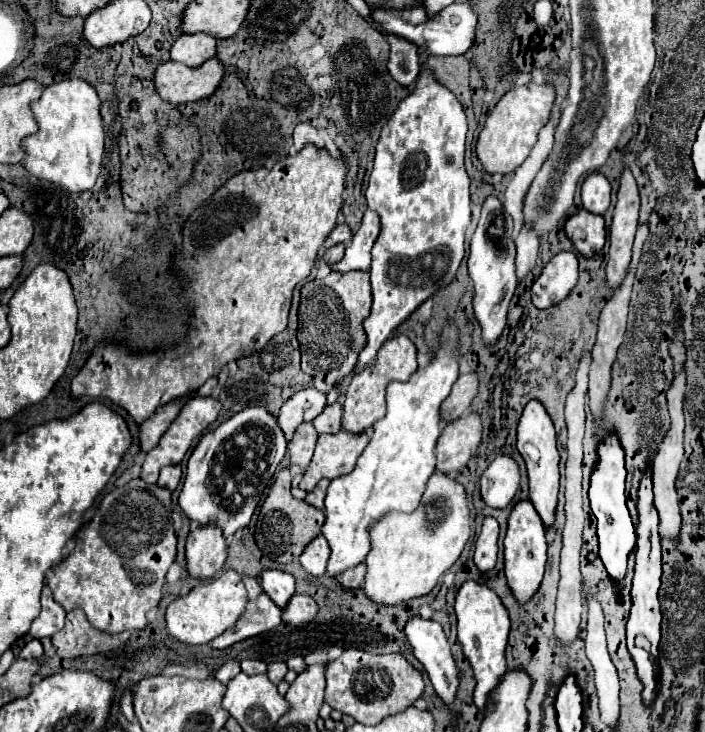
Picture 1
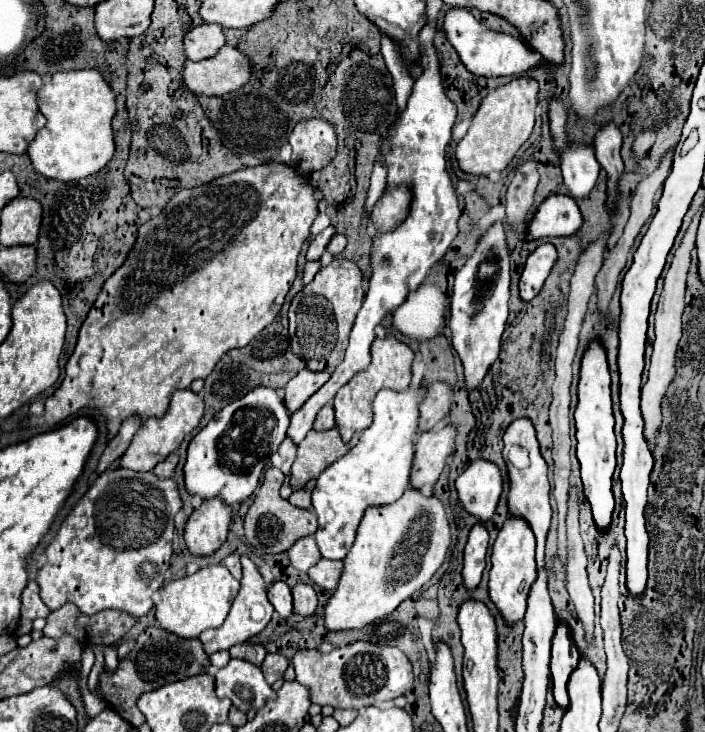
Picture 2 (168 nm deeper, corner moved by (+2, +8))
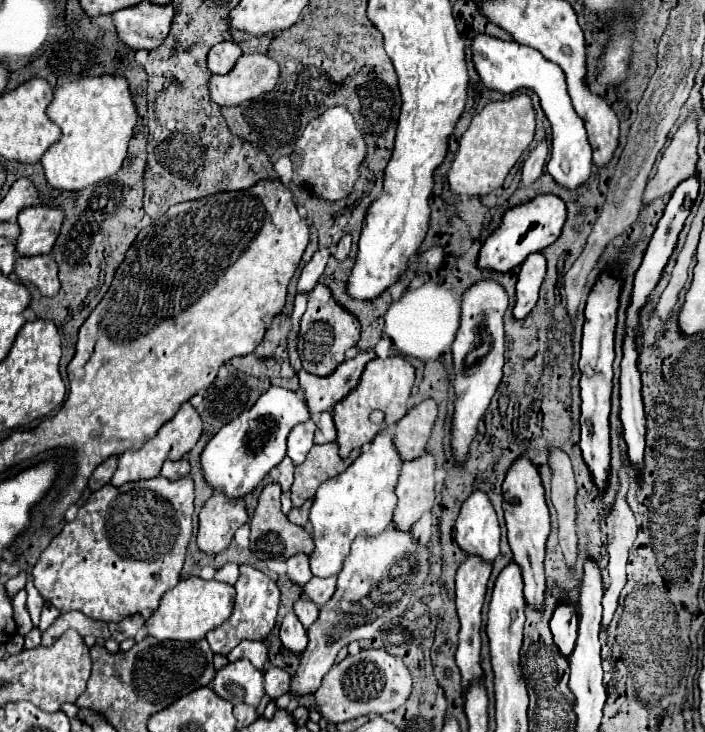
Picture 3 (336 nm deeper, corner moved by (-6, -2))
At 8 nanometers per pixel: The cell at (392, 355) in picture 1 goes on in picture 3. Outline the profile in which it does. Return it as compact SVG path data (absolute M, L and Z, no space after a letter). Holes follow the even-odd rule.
M389 356L385 360L375 358L365 366L357 388L345 400L341 400L333 410L341 458L347 458L353 448L361 448L363 444L371 442L385 426L395 424L397 420L401 420L407 414L407 398L411 394L413 382L415 382L415 370L401 356ZM373 410L385 412L385 420L381 424L369 424L369 414Z

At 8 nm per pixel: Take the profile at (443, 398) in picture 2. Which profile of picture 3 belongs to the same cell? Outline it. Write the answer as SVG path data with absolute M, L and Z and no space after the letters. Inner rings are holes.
M425 400L411 408L407 416L403 416L393 432L395 450L401 456L401 462L415 460L425 454L425 444L431 436L433 422L437 418L437 404L433 400Z

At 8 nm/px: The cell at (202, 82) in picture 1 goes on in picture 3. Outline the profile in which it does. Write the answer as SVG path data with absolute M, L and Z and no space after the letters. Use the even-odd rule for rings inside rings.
M243 54L229 74L211 76L211 100L219 106L237 106L271 92L277 80L279 64L275 60L265 54Z

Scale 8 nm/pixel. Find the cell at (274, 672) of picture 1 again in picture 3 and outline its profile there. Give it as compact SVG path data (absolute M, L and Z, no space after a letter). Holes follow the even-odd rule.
M267 668L265 670L265 680L263 680L265 694L269 698L277 698L277 696L285 694L287 688L289 688L289 680L291 680L291 674L287 670L283 670L283 668Z

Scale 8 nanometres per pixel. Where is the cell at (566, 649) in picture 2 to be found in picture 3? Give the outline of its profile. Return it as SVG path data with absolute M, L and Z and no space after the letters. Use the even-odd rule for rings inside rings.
M559 600L557 608L553 610L553 616L549 620L549 628L553 634L553 640L563 656L569 656L575 648L577 640L577 610L571 602Z

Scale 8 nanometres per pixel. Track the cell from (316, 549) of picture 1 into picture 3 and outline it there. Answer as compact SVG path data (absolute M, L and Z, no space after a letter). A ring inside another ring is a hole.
M295 554L295 556L291 556L291 558L287 560L287 572L285 572L285 574L289 576L291 582L295 582L295 584L299 584L299 586L307 584L307 582L313 578L311 568L309 568L309 556L305 556L305 554Z

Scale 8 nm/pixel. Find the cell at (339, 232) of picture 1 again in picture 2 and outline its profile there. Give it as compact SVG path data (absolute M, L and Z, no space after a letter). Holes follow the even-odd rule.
M329 226L329 228L325 228L321 234L317 234L317 236L311 240L311 244L309 244L307 260L317 260L317 258L321 258L323 252L325 252L325 246L327 246L327 242L331 240L333 234L335 234L335 228L333 228L333 226Z

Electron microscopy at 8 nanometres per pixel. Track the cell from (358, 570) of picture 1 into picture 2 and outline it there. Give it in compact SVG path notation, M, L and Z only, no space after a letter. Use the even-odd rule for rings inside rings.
M321 560L307 574L313 580L313 584L317 582L317 586L321 586L323 590L335 590L343 574L343 562L341 560Z

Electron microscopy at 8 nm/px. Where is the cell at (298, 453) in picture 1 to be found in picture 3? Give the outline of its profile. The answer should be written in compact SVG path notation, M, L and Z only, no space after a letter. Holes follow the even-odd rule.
M285 458L283 462L279 462L277 470L279 470L279 478L277 478L277 482L279 482L281 490L287 492L287 490L291 488L291 484L293 484L293 470L295 470L295 466L293 466L293 462L291 462L289 458Z

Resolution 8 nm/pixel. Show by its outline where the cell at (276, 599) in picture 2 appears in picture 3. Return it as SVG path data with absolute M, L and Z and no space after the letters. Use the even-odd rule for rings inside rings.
M289 612L279 628L279 636L283 646L293 652L293 654L301 654L307 648L307 630L303 628L303 624L299 624L297 616L293 612Z

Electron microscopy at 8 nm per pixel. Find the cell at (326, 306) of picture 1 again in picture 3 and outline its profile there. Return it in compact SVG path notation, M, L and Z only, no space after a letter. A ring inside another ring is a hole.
M317 284L307 296L307 310L301 318L297 352L303 362L303 370L315 376L329 376L343 360L345 352L359 340L359 322L347 310L337 306L325 284Z

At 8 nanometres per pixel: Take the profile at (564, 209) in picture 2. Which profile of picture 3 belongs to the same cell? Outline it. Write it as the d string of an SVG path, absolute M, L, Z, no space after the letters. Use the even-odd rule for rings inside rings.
M541 194L535 196L533 200L509 208L501 224L485 238L481 244L479 256L477 256L477 268L481 270L493 270L493 272L509 272L515 266L519 266L531 252L541 252L549 244L553 244L559 238L559 232L565 224L567 210L565 202L559 196L549 196Z

